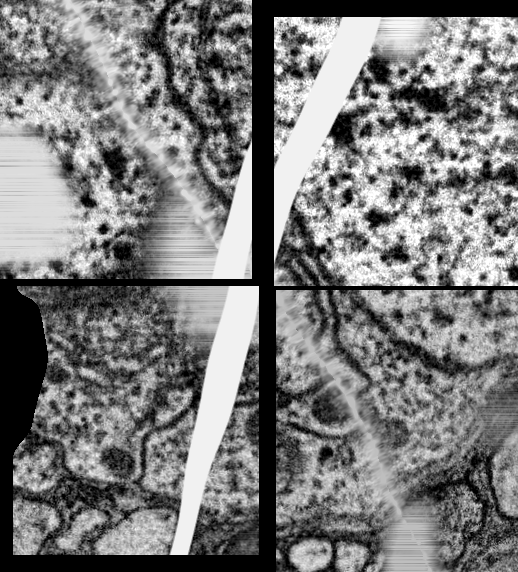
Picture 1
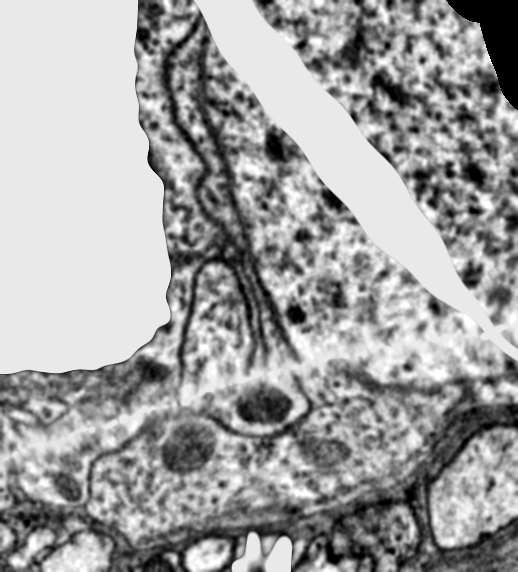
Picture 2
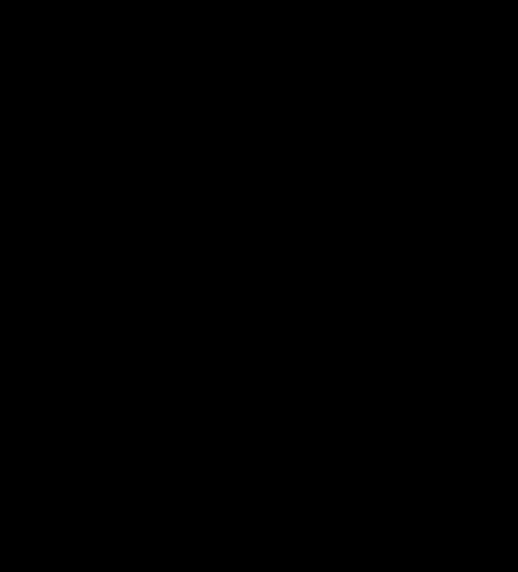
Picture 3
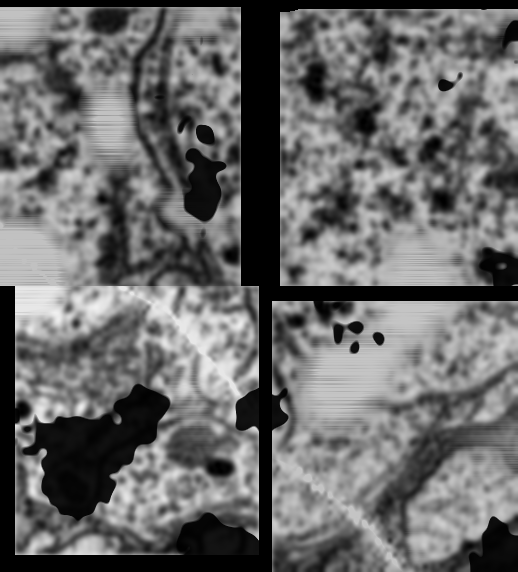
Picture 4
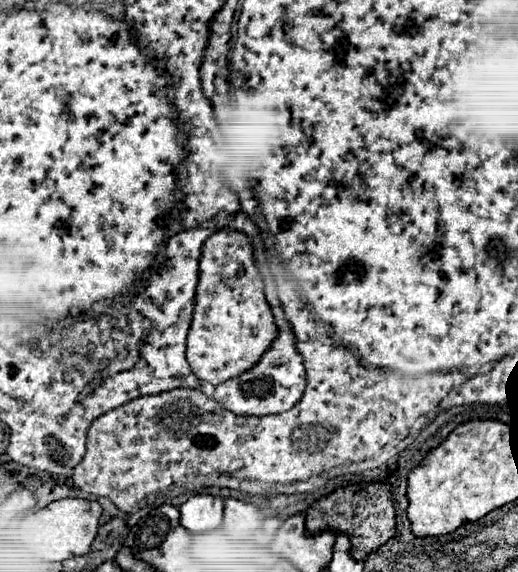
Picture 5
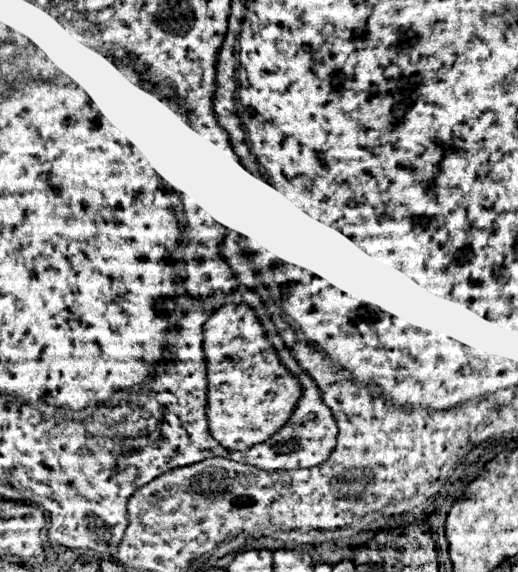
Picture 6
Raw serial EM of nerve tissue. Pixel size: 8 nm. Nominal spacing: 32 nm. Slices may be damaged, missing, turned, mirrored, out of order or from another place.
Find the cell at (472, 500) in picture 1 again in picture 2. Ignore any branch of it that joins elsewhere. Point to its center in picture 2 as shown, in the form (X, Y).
(392, 533)

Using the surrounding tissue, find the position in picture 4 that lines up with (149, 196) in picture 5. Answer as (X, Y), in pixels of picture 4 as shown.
(95, 237)

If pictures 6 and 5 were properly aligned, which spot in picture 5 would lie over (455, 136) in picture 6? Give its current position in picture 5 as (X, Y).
(438, 135)

